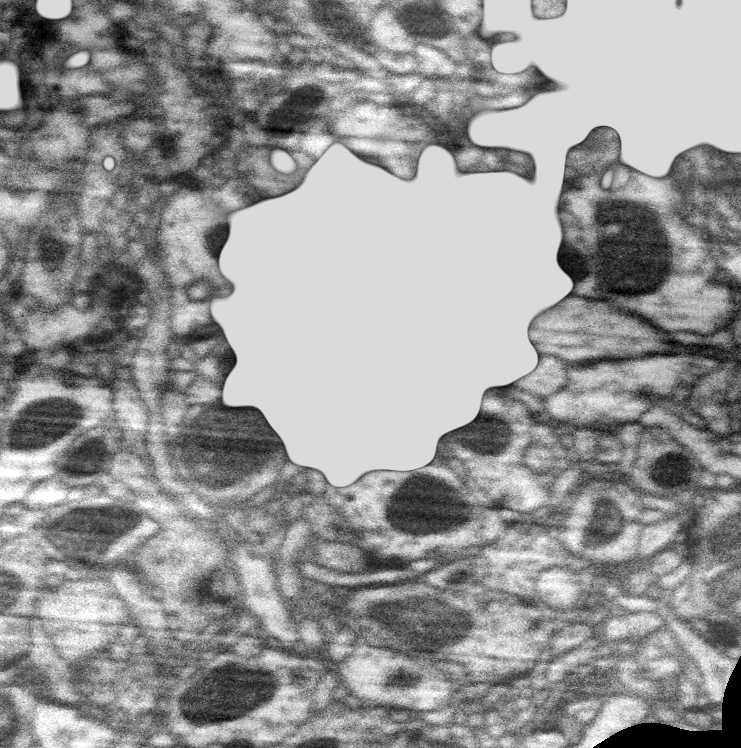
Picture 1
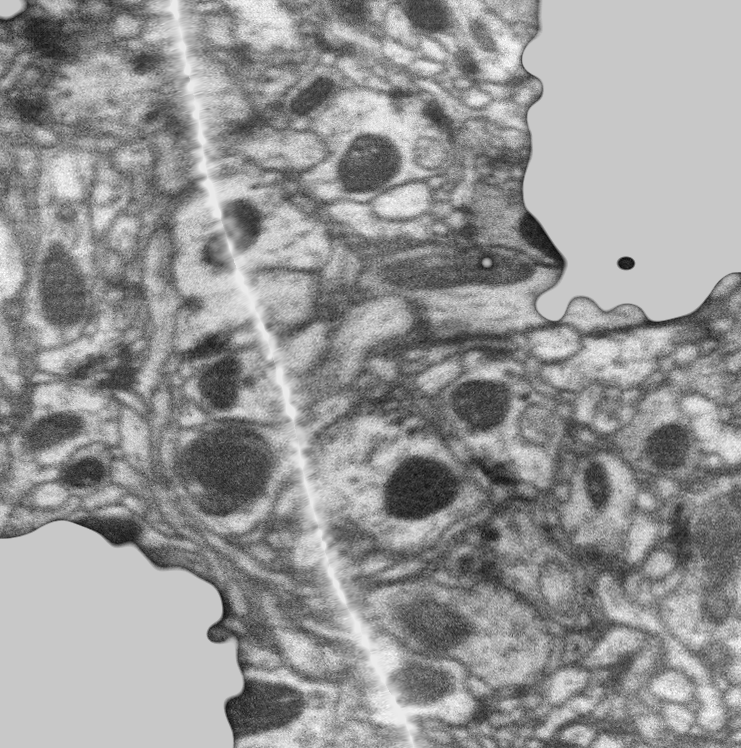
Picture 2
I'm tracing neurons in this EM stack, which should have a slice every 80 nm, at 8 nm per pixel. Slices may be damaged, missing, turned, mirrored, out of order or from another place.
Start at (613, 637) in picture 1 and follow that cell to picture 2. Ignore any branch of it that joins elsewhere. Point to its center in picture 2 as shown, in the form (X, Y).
(615, 642)

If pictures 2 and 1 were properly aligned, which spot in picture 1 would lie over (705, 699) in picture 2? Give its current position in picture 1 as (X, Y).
(710, 673)

